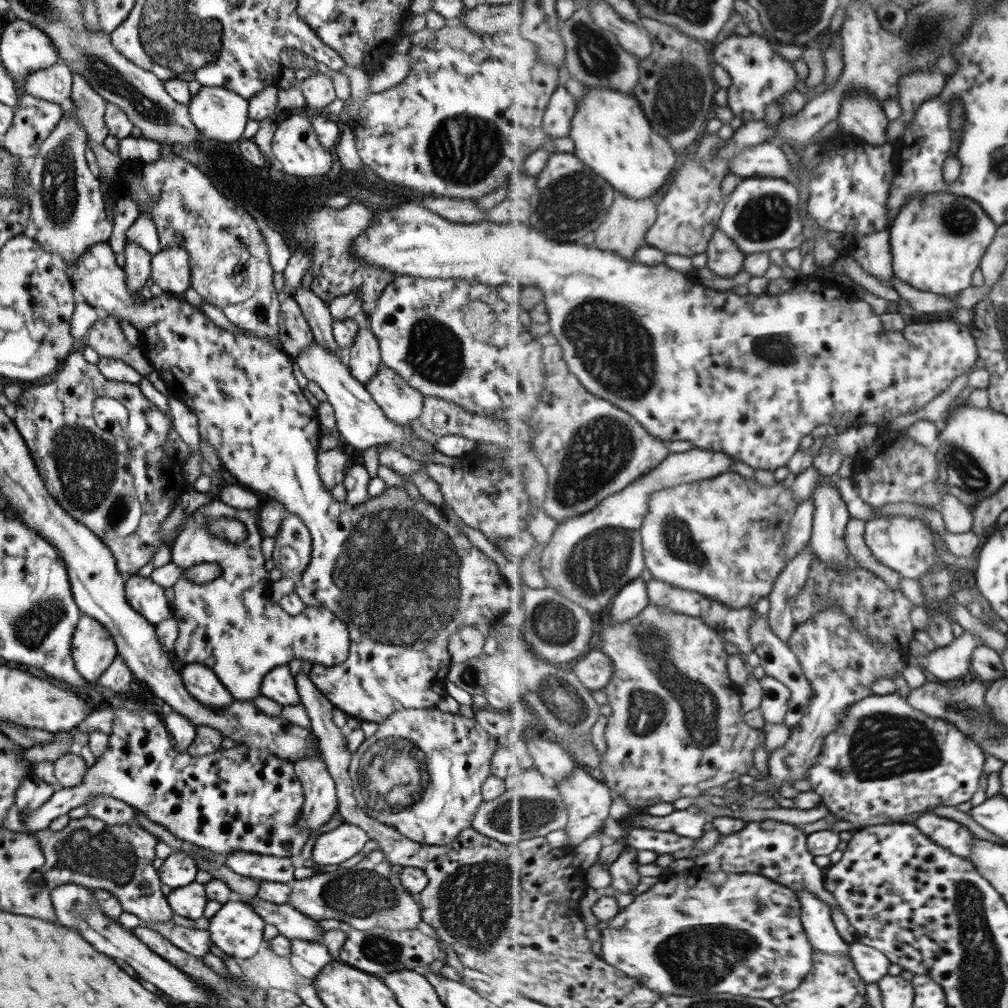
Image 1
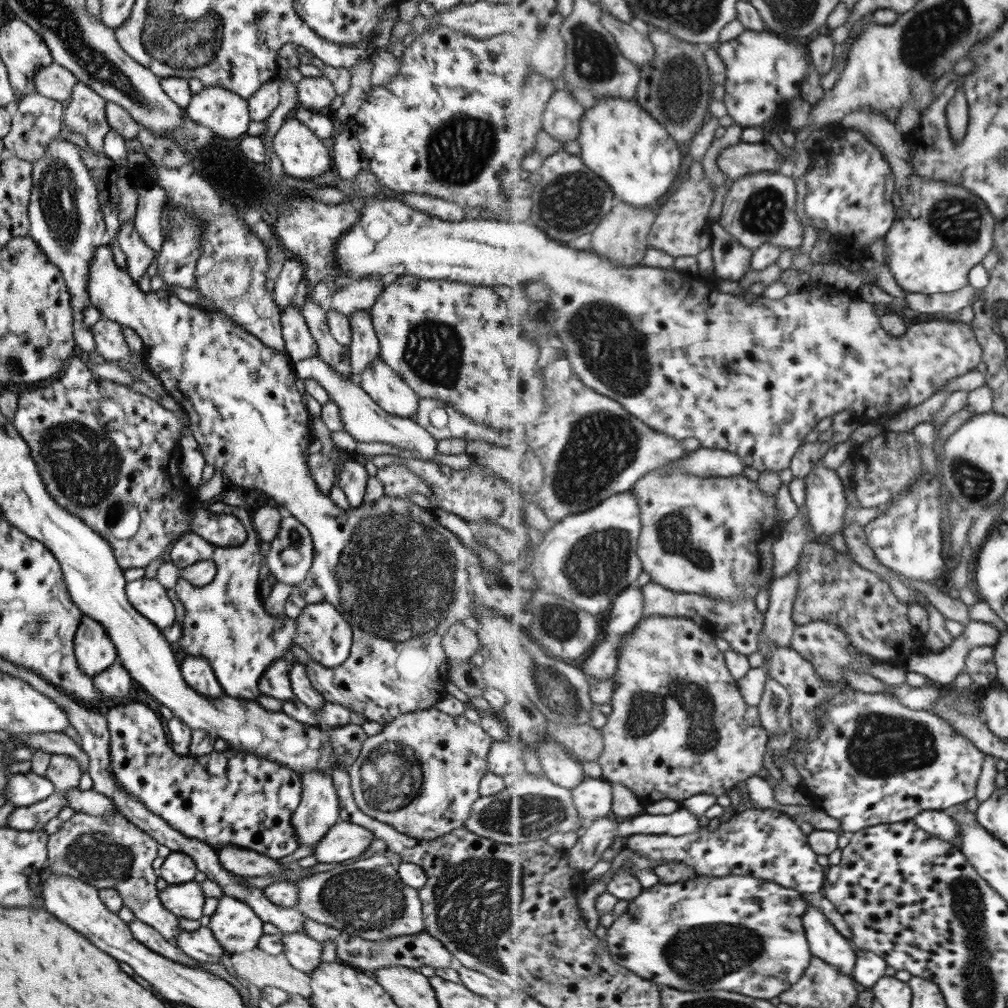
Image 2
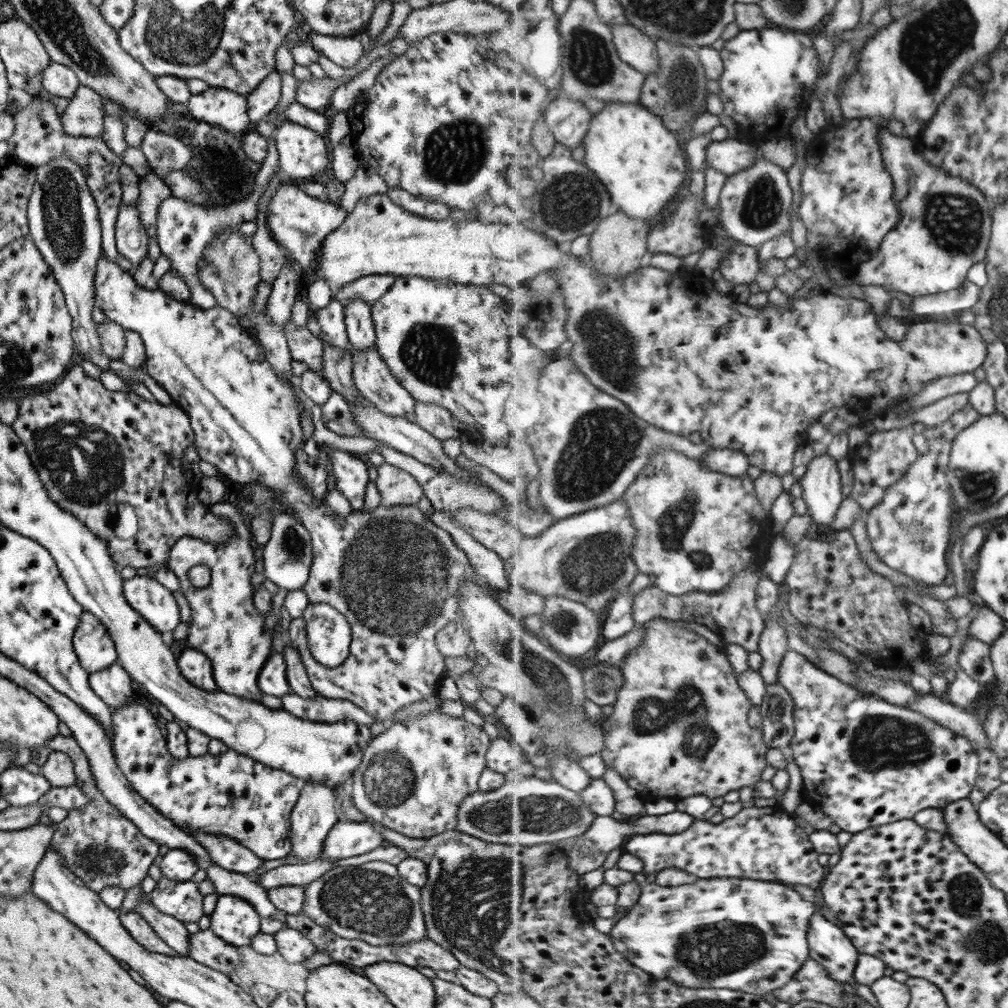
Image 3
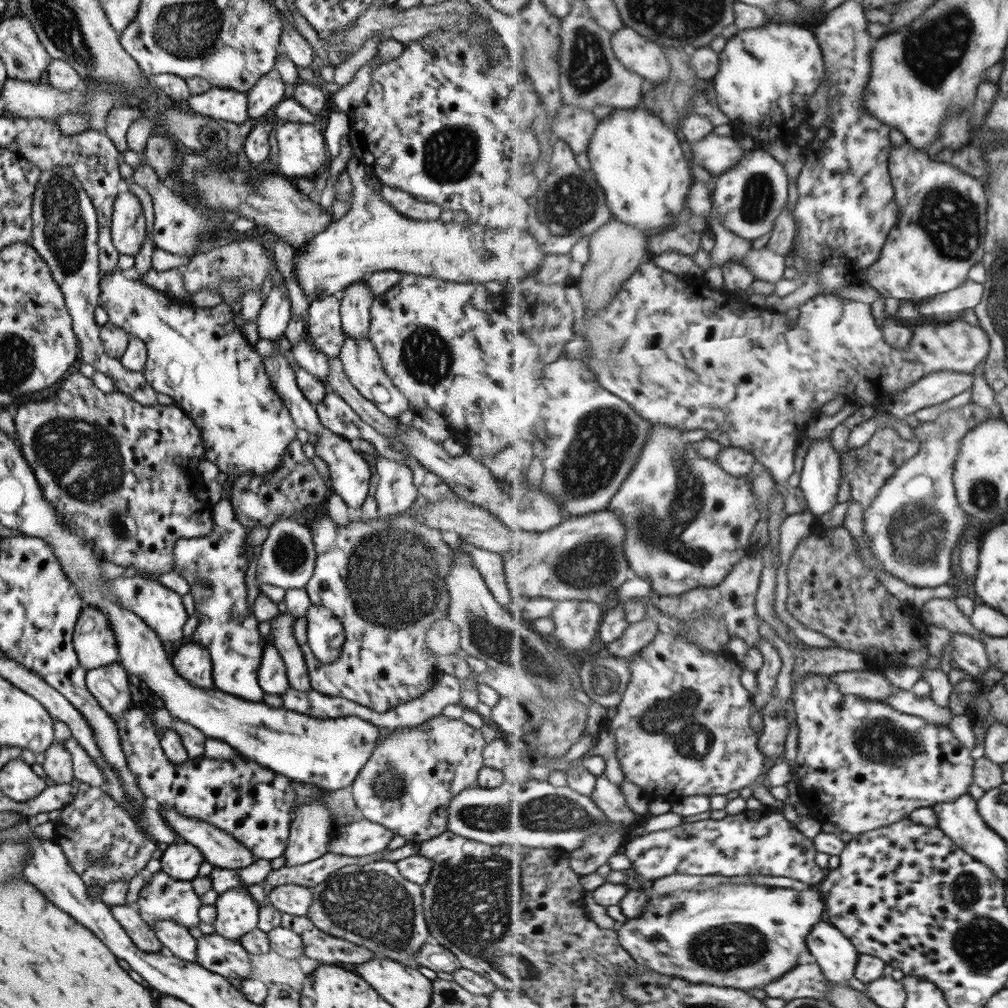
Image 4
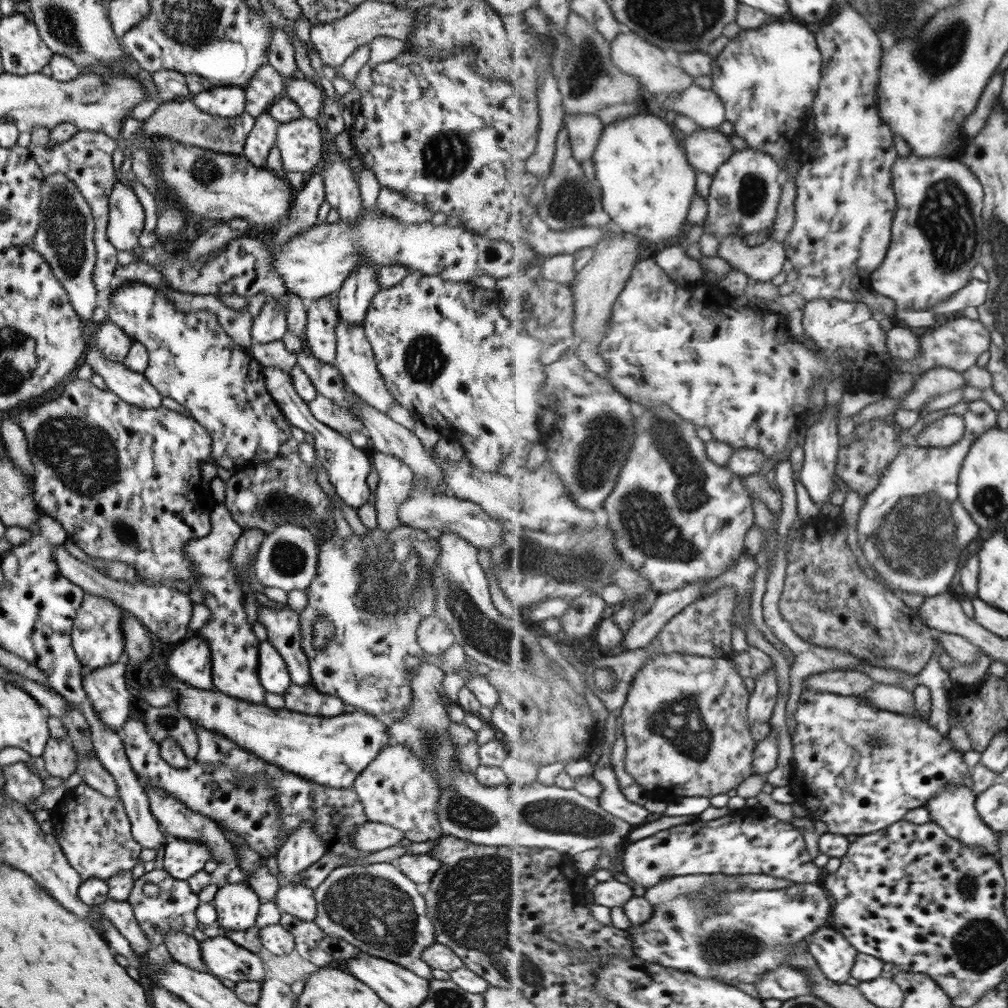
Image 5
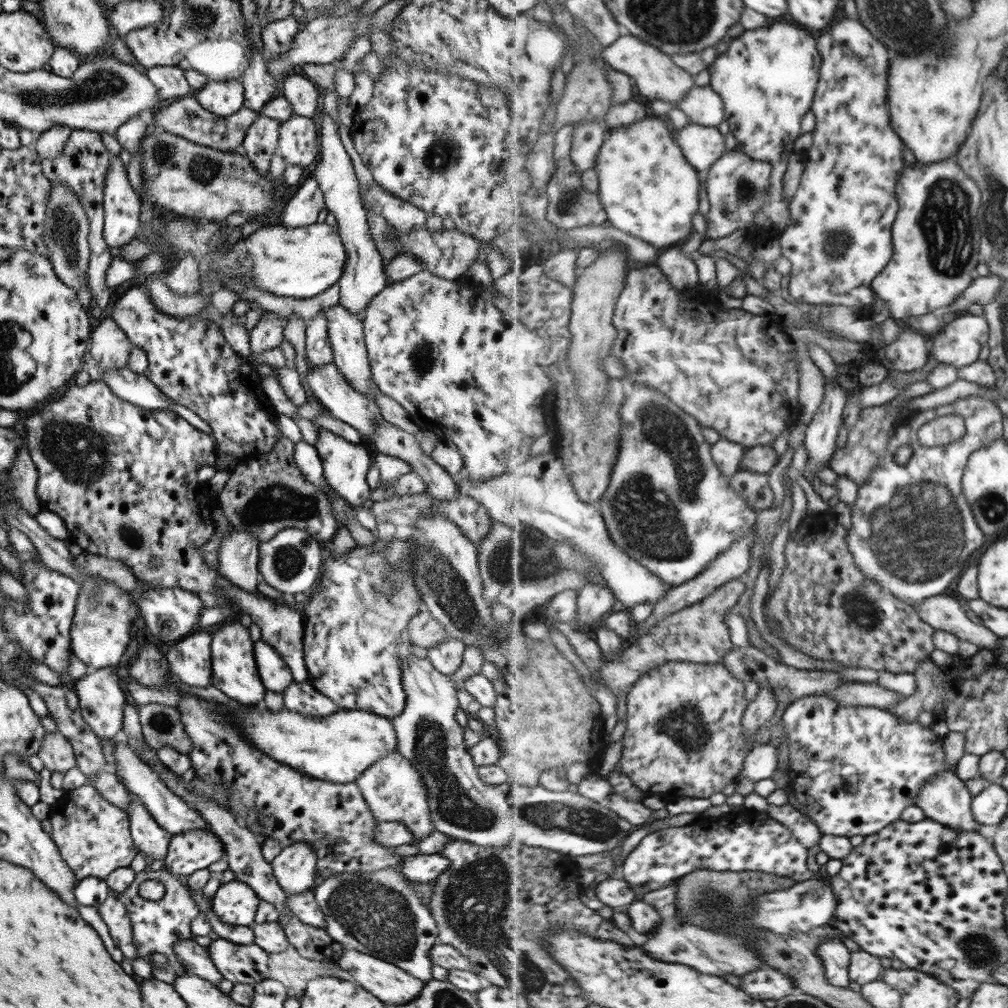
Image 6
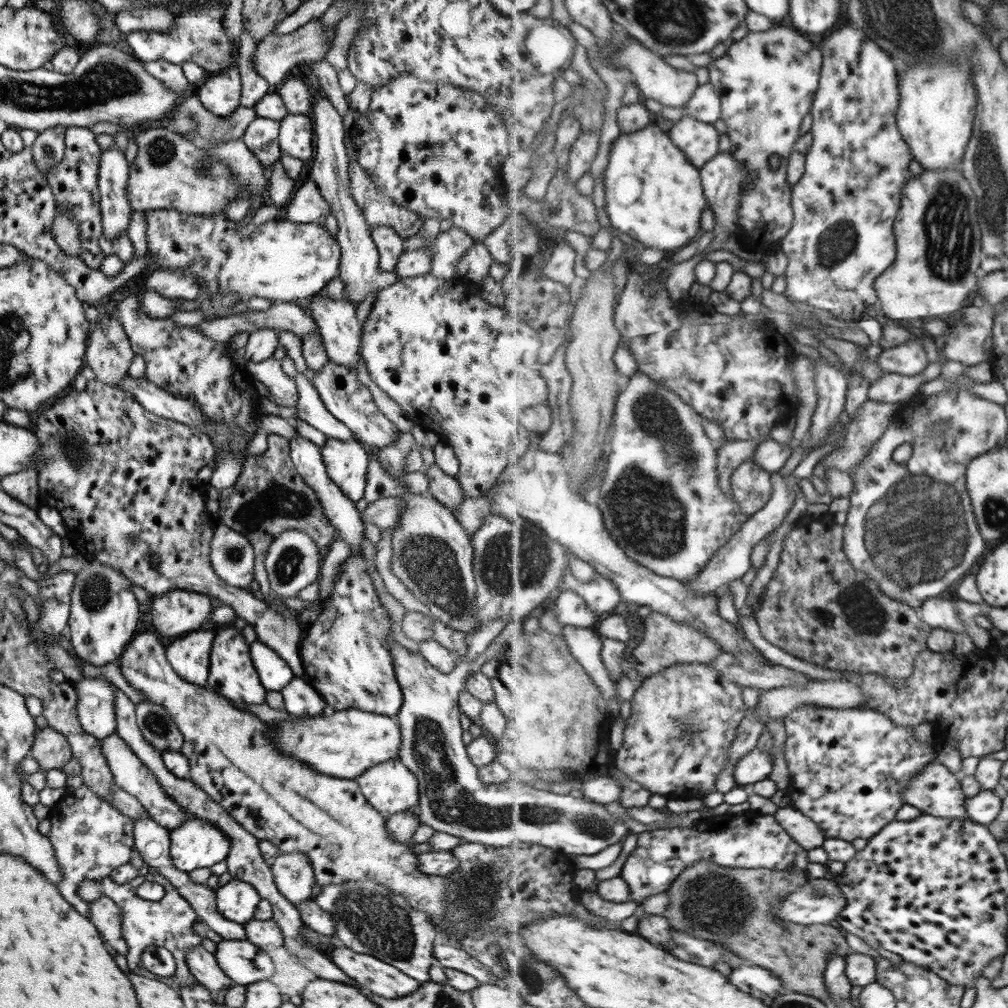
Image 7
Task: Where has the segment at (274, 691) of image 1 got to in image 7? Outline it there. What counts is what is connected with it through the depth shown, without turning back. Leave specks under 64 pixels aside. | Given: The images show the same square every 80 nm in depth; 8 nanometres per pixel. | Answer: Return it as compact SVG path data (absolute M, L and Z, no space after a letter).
M255 640L248 644L248 653L259 682L266 691L280 692L294 677L287 663L262 642Z

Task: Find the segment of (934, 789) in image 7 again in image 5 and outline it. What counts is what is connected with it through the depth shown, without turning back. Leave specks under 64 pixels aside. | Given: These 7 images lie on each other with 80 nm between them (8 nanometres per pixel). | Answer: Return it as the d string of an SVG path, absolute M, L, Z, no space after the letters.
M951 785L942 790L937 797L933 797L927 801L927 810L933 821L939 823L953 838L958 838L967 846L974 847L979 845L984 848L986 853L992 854L995 858L999 858L999 833L991 832L991 828L981 818L976 807L976 798L978 795L967 788L965 785Z

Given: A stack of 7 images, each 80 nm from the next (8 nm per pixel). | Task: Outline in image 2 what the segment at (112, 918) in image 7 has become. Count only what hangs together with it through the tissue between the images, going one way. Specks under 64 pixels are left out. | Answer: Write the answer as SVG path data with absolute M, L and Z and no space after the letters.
M135 917L129 923L126 924L133 935L133 938L140 944L143 944L151 952L159 954L171 960L171 962L179 962L183 966L191 966L195 968L197 962L189 958L187 954L183 954L179 948L163 939L163 936L159 935L151 926L147 926L144 922L141 922Z

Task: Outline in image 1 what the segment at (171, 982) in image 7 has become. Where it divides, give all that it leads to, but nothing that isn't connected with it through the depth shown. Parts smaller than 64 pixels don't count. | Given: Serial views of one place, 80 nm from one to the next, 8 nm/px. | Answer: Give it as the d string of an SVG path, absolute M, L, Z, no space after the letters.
M195 881L181 888L171 889L164 897L172 914L181 915L183 918L191 920L201 918L207 901L203 885Z

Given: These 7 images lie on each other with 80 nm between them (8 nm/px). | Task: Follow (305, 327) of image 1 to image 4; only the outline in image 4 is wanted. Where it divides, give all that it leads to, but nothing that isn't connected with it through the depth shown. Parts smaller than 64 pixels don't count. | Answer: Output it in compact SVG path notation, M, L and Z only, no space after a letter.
M304 332L301 341L290 347L290 351L298 368L315 376L328 392L328 358L321 354L321 351L310 340L310 336Z

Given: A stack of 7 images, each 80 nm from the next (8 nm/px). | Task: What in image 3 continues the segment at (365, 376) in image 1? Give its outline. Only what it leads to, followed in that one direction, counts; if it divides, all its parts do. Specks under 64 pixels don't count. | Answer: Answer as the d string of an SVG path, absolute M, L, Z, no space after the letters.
M361 299L350 300L342 307L346 335L352 349L375 349L375 335L370 317L370 306Z

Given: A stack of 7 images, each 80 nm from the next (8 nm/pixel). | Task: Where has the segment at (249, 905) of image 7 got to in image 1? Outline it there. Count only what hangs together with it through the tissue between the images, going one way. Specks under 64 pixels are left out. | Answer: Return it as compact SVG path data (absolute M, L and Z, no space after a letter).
M234 898L208 918L209 940L227 957L247 960L263 946L264 920L251 906Z

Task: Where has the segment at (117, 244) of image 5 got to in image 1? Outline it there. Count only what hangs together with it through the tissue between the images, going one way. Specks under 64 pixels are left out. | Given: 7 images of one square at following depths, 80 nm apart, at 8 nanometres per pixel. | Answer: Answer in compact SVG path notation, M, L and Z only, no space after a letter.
M131 241L124 242L123 270L126 278L126 285L130 291L140 294L140 288L150 276L150 260L152 255L139 248L138 244Z

